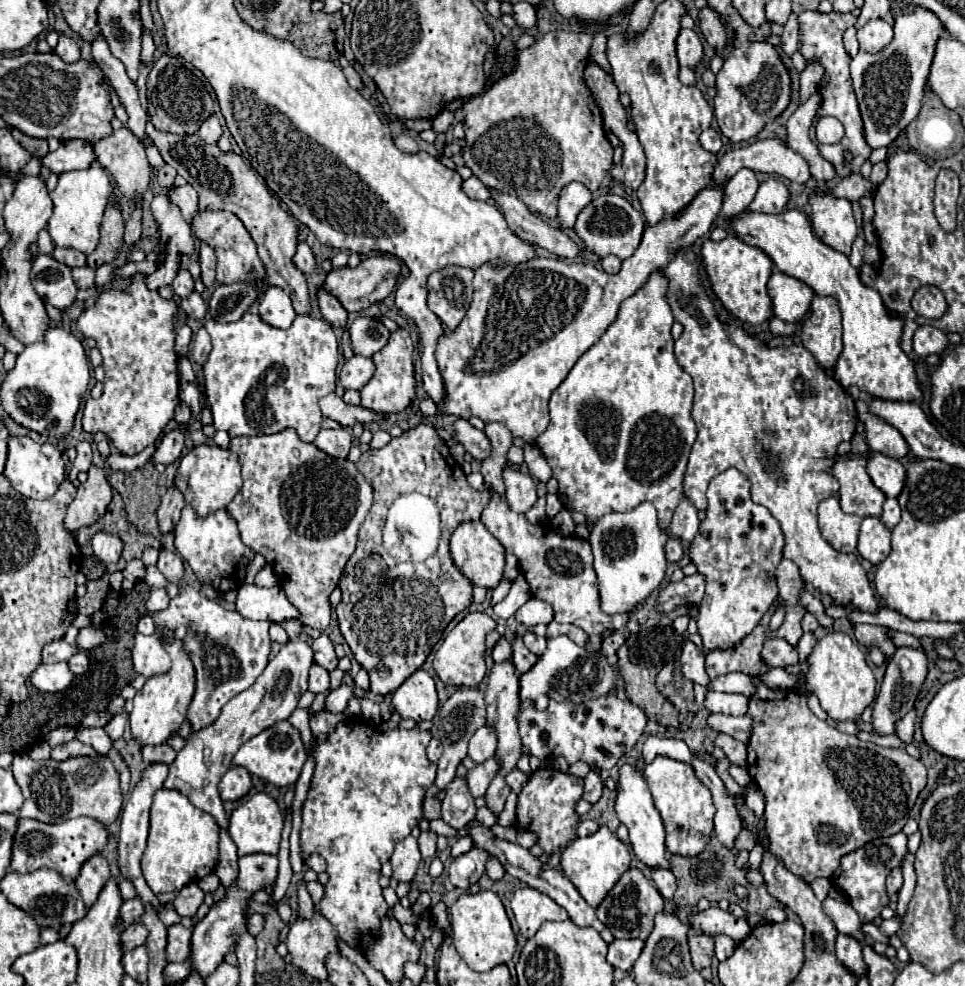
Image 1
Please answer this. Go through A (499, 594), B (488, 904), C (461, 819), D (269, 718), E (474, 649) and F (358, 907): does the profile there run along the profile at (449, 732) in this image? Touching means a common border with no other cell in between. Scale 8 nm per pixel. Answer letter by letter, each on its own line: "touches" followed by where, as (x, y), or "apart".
A: apart
B: apart
C: touches (449, 782)
D: apart
E: touches (465, 686)
F: touches (436, 772)

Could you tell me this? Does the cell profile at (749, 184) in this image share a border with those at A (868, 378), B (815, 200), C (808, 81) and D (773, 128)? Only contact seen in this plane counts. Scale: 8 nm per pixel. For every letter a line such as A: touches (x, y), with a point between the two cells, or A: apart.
A: touches (737, 214)
B: apart
C: apart
D: apart

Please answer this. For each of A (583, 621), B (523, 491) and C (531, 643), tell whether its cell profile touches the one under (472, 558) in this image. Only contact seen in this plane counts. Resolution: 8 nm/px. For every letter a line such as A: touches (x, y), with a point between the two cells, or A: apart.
A: touches (492, 535)
B: apart
C: apart

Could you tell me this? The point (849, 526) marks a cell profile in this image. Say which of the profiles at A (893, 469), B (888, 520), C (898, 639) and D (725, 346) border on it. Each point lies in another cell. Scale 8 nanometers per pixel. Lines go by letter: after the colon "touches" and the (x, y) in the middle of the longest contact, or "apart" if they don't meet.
A: apart
B: apart
C: apart
D: touches (822, 534)

